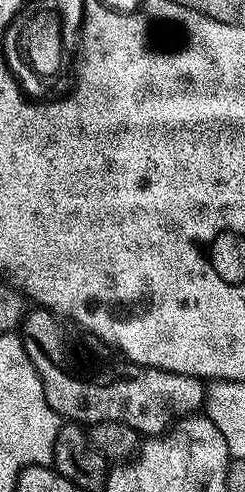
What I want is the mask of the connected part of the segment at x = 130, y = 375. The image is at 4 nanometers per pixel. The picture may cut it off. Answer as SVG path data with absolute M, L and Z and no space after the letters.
M41 306L29 311L20 326L28 358L42 379L46 404L63 421L83 426L124 422L124 426L132 426L143 437L157 438L179 420L203 411L206 384L198 377L159 368L141 368L122 358L106 360L98 368L96 361L78 356L65 327L67 325L50 309Z

